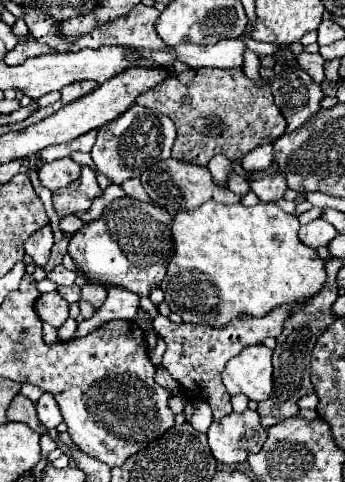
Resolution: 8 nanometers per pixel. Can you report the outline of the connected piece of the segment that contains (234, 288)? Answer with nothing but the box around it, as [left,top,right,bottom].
[160,201,326,329]

